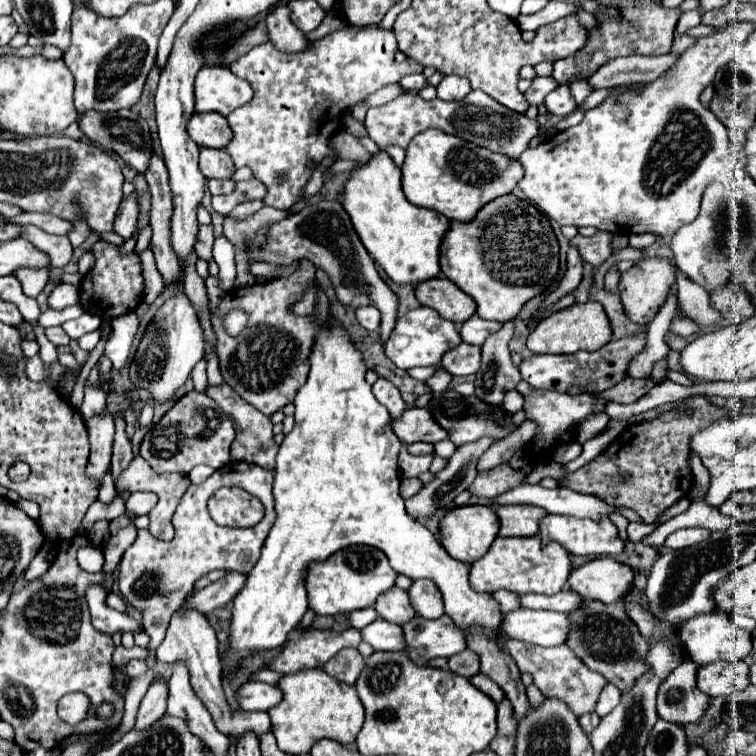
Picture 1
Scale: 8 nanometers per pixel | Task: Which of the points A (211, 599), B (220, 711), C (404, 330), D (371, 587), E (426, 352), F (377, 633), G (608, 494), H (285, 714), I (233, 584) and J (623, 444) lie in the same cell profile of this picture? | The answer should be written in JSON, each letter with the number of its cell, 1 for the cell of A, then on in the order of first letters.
{"A":1,"B":2,"C":3,"D":4,"E":3,"F":5,"G":6,"H":7,"I":1,"J":6}

